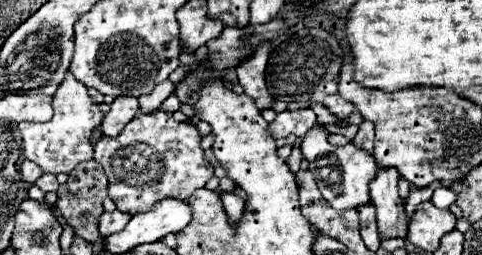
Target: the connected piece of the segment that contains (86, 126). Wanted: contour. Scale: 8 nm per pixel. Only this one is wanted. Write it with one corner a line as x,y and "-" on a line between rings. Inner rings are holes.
65,71
65,79
57,87
57,93
53,95
53,111
55,115
47,123
21,123
17,125
21,133
21,153
25,159
37,163
45,173
71,173
73,167
77,167
81,161
87,161
93,157
93,145
89,143
91,129
101,125
103,113
97,109
97,105
89,99
87,87
77,81
71,71

